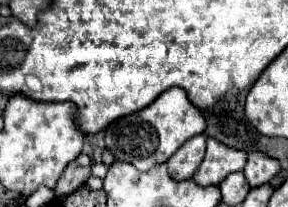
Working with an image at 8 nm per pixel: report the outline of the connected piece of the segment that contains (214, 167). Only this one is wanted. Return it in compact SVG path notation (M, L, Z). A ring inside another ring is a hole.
M209 139L209 151L205 153L201 167L193 175L193 181L197 185L219 185L229 173L243 171L245 159L247 153L225 147L215 139Z

